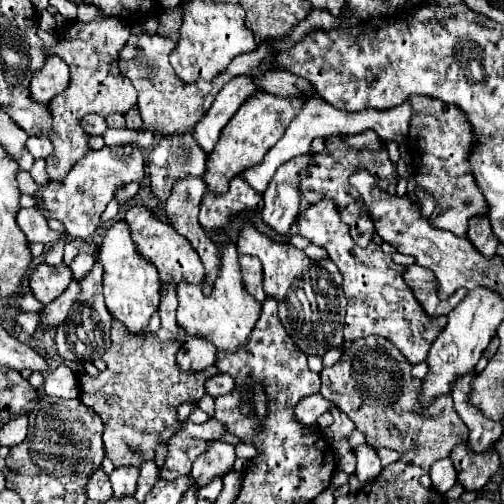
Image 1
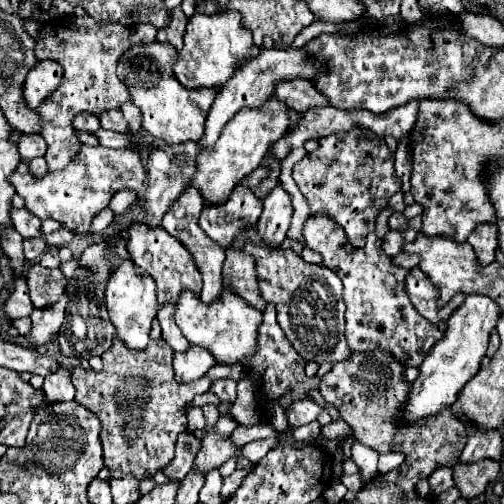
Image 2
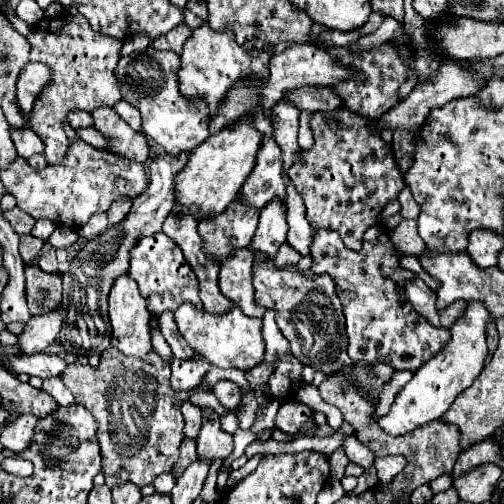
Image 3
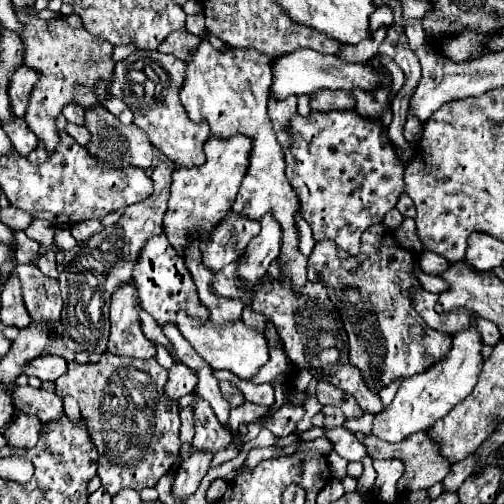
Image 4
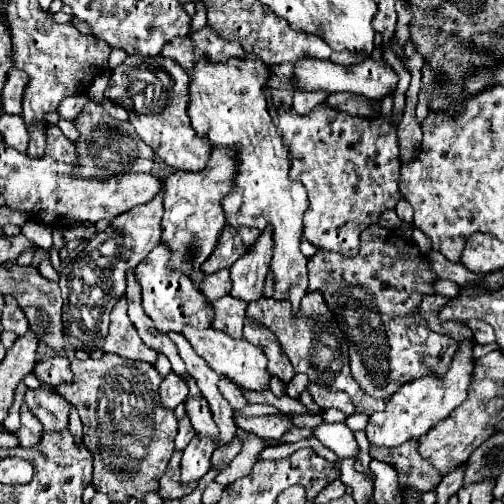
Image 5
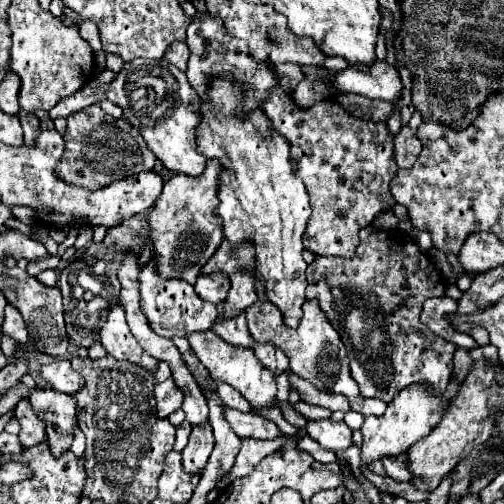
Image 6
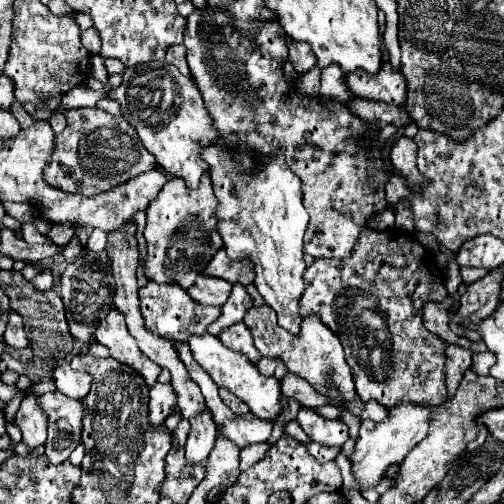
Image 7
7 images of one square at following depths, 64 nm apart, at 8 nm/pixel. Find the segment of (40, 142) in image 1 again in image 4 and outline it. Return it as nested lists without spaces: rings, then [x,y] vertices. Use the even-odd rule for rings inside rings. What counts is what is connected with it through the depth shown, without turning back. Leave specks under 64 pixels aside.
[[[16,118],[12,122],[4,122],[4,132],[8,134],[8,138],[14,144],[16,152],[22,154],[22,156],[28,156],[32,150],[38,148],[36,134],[30,132],[30,128],[24,124],[22,118]]]

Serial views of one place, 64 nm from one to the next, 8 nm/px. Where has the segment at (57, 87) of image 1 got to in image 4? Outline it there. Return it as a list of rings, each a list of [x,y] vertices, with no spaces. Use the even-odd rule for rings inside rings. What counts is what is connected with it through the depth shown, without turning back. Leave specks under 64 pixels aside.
[[[20,66],[14,76],[10,78],[10,100],[12,100],[12,112],[16,116],[24,116],[28,106],[28,96],[32,94],[32,88],[36,86],[36,80],[40,78],[40,72],[32,72],[32,68]]]

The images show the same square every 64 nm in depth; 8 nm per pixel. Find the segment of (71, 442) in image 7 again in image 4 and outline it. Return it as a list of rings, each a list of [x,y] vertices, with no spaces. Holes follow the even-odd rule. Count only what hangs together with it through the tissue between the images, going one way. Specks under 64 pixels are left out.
[[[28,384],[26,386],[14,386],[14,390],[10,390],[10,396],[12,396],[14,410],[32,412],[40,422],[58,420],[64,412],[62,398],[52,394],[52,392],[46,392],[42,388],[36,390]]]

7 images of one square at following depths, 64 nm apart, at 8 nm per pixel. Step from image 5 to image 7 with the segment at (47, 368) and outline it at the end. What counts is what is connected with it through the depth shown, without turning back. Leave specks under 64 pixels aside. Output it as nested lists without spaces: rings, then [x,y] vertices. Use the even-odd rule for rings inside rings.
[[[62,364],[62,366],[56,366],[50,370],[50,378],[54,380],[56,388],[70,396],[70,398],[76,398],[76,400],[82,400],[88,390],[90,390],[90,382],[92,382],[92,376],[82,372],[82,370],[72,370],[70,364]]]

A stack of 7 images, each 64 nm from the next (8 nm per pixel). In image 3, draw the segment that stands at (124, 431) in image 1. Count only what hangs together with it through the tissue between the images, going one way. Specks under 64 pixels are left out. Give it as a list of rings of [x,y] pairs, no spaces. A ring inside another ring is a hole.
[[[106,348],[100,356],[98,368],[82,366],[80,362],[66,366],[66,370],[62,374],[64,384],[72,390],[76,402],[82,404],[98,420],[96,436],[98,436],[98,442],[102,448],[102,472],[104,472],[106,484],[110,488],[114,488],[116,484],[128,482],[128,480],[142,488],[144,484],[152,484],[158,474],[172,470],[172,466],[178,460],[178,446],[184,438],[184,432],[182,432],[184,430],[184,416],[182,416],[180,408],[190,398],[192,392],[202,392],[204,384],[208,384],[212,388],[218,380],[232,380],[240,388],[250,390],[244,372],[238,372],[238,368],[226,370],[226,368],[216,368],[212,365],[210,376],[206,376],[194,390],[188,390],[188,392],[176,392],[174,388],[170,388],[168,376],[170,376],[170,362],[166,362],[154,350],[148,352],[146,358],[136,358],[136,356],[120,354],[120,352],[116,352],[116,348]]]

